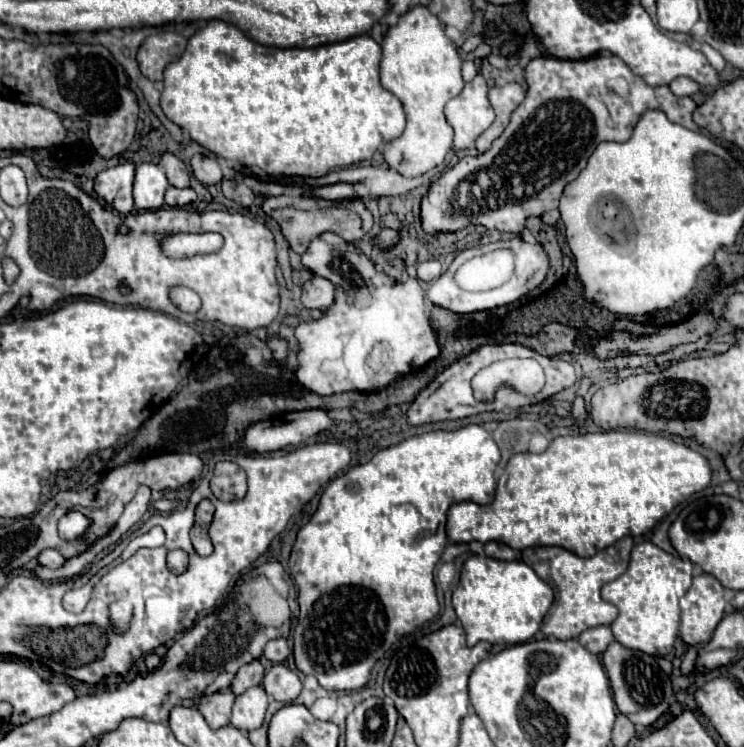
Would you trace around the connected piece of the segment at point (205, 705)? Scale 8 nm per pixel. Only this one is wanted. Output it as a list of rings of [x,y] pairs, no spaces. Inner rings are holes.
[[[223,691],[213,695],[203,695],[197,709],[201,711],[201,715],[205,717],[211,729],[219,729],[229,725],[233,703],[235,703],[235,695],[231,691]]]

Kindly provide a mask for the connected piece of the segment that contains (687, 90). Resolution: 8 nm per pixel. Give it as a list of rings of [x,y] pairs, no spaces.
[[[677,77],[671,85],[671,91],[679,97],[685,97],[685,95],[695,95],[701,91],[701,85],[697,85],[695,81],[691,81],[689,77]]]

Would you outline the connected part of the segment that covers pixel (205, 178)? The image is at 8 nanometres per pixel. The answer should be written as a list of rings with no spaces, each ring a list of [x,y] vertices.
[[[203,153],[193,155],[191,169],[193,169],[193,175],[205,185],[215,185],[215,183],[221,183],[223,179],[221,165],[213,155],[203,155]]]

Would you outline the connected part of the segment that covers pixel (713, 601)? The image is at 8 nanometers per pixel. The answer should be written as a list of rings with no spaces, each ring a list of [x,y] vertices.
[[[713,575],[693,577],[691,589],[681,597],[681,639],[687,645],[709,643],[715,627],[725,617],[725,609],[723,585]]]

